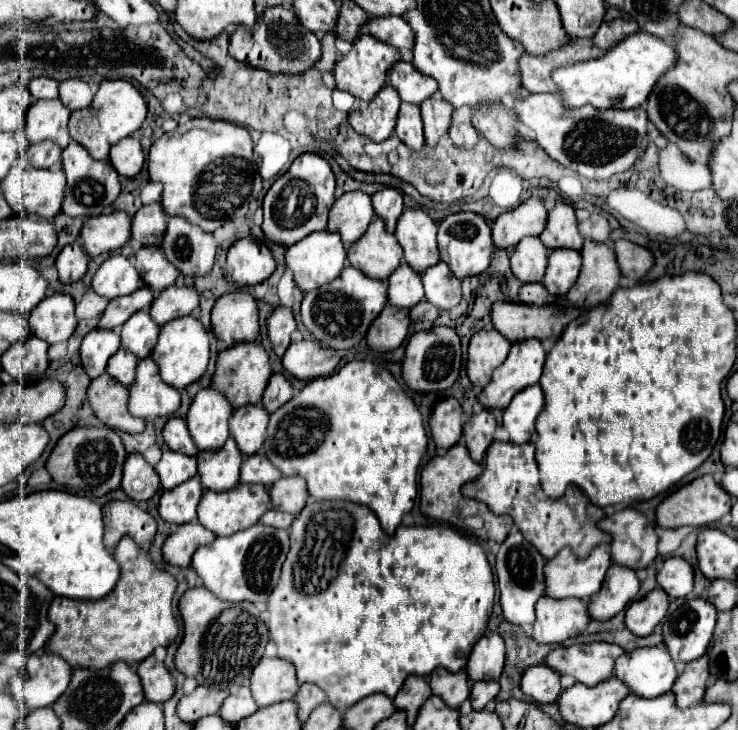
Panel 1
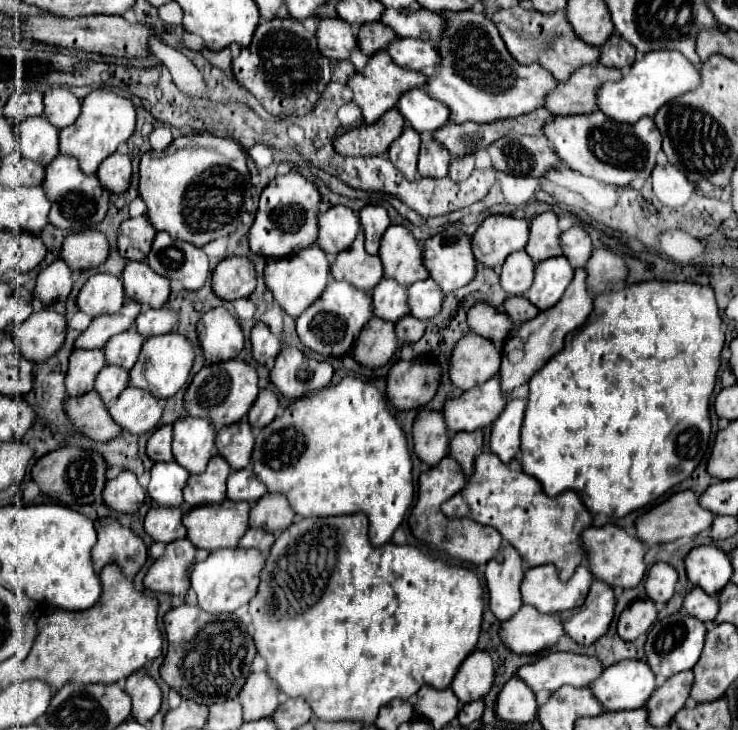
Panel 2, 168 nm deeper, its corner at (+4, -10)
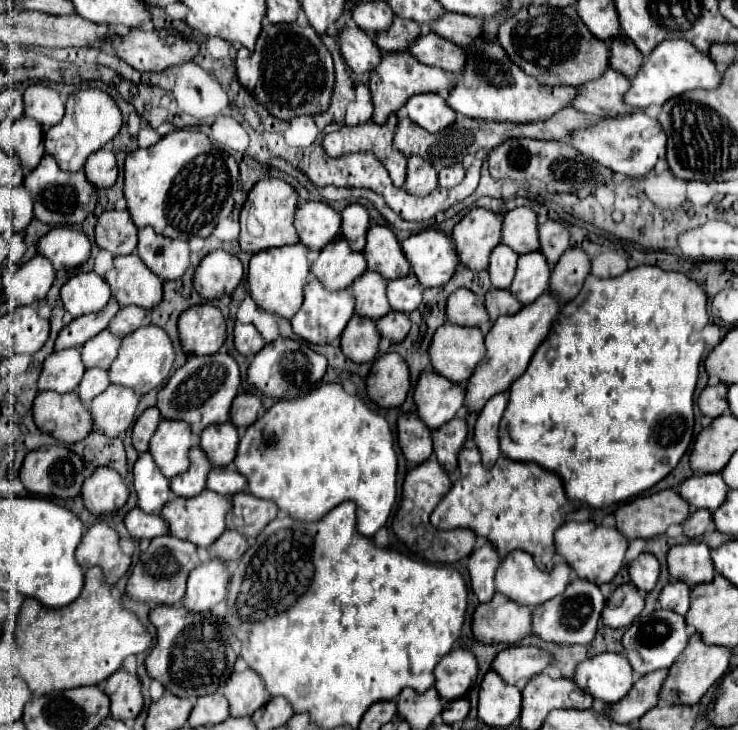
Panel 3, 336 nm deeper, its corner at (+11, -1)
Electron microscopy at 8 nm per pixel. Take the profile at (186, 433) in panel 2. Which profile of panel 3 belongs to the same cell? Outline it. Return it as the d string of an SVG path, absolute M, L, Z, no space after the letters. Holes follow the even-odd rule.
M163 419L151 441L151 453L165 477L175 477L189 469L189 451L193 447L193 431L185 421Z

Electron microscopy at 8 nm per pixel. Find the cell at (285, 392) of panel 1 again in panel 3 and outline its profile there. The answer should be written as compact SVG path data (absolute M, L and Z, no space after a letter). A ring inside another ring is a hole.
M239 393L233 401L231 421L237 427L249 427L261 409L261 397L255 393Z

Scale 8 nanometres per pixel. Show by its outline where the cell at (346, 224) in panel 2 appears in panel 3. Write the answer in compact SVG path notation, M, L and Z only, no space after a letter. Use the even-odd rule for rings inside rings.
M307 201L297 209L297 233L303 245L323 249L341 233L341 215L325 201Z

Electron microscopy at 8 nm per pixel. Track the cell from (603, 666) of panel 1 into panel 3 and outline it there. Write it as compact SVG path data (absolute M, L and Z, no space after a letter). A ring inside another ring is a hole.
M509 647L501 651L491 669L497 671L505 683L515 685L519 679L533 679L551 665L551 653L539 647Z

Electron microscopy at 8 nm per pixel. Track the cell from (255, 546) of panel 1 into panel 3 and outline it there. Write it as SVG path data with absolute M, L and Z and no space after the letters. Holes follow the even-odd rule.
M209 559L193 569L187 579L185 607L189 611L209 611L227 599L231 571L223 559Z

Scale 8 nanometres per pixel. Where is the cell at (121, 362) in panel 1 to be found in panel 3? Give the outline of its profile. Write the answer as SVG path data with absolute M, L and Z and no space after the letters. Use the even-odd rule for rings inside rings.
M91 367L85 371L85 377L81 379L81 385L77 387L77 393L83 401L83 405L89 405L99 393L103 393L107 387L111 385L109 381L109 371L99 369L99 367Z

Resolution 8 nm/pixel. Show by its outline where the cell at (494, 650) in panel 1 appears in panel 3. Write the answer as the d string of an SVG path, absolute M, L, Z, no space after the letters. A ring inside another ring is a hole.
M453 649L437 663L437 681L435 687L441 693L441 699L455 701L465 697L471 685L477 679L479 663L469 649Z

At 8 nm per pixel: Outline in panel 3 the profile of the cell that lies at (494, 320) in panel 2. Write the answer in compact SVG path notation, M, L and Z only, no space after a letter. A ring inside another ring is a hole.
M457 289L447 299L447 319L461 327L481 327L489 323L489 313L473 291Z

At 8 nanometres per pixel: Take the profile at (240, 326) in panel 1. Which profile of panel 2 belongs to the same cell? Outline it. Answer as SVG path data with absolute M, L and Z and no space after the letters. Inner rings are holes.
M226 308L206 312L198 324L198 342L208 364L236 358L244 348L244 334L238 320Z

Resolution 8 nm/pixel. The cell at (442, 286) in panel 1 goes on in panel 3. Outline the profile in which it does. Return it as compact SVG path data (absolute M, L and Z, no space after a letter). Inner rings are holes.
M411 273L401 279L393 279L387 285L387 297L393 311L411 313L421 305L423 285L417 281L417 277Z

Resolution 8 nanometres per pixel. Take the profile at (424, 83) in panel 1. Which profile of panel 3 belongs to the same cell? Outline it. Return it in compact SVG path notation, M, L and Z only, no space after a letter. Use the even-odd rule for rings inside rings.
M419 93L409 97L409 101L405 103L405 111L413 123L421 125L429 133L435 133L455 121L453 111L437 93Z

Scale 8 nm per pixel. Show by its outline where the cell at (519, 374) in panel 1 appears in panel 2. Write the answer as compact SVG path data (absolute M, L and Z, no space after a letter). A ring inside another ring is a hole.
M494 376L482 386L462 392L460 396L448 398L444 402L444 422L450 432L472 432L476 428L492 424L504 410L504 404L506 398L500 390L500 378Z

